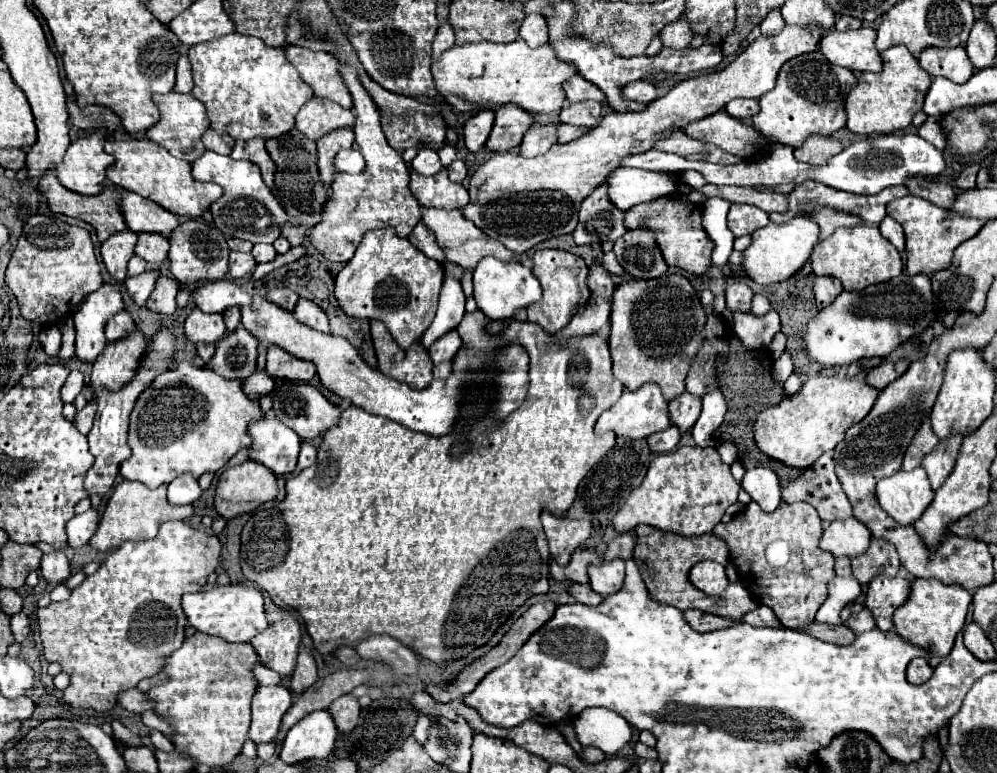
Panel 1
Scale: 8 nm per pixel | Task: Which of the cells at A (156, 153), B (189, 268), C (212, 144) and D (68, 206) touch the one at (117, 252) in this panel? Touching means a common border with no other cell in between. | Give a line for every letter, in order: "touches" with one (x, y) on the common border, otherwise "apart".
A: apart
B: apart
C: apart
D: touches (115, 233)

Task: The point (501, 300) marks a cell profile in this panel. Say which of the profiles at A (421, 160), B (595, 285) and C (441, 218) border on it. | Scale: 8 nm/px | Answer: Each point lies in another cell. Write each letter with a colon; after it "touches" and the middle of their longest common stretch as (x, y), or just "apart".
A: apart
B: apart
C: touches (496, 258)

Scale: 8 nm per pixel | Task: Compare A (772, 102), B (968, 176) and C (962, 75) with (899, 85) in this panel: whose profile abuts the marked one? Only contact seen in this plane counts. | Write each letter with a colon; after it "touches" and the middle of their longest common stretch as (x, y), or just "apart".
A: touches (845, 102)
B: apart
C: touches (923, 68)

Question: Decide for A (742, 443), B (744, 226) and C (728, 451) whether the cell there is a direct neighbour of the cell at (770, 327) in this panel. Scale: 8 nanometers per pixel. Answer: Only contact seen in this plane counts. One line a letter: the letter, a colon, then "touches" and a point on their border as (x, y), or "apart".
A: touches (748, 347)
B: apart
C: apart

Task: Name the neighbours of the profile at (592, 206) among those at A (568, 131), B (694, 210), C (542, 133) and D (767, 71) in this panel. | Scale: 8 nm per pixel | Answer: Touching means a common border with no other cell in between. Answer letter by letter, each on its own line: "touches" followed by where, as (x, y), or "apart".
A: apart
B: touches (623, 221)
C: apart
D: touches (581, 204)

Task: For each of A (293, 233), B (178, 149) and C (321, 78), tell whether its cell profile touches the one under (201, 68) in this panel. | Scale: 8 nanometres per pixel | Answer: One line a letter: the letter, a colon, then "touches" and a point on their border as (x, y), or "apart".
A: touches (282, 135)
B: touches (204, 108)
C: touches (299, 73)

